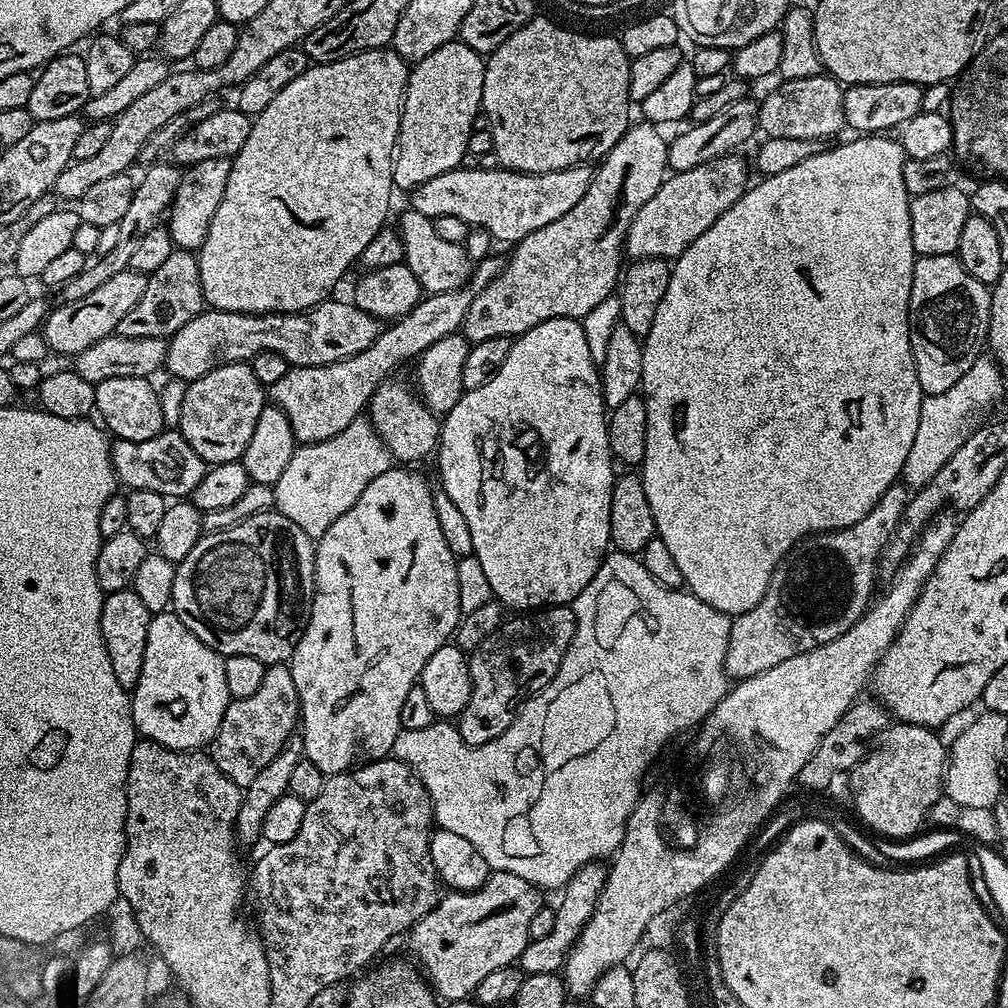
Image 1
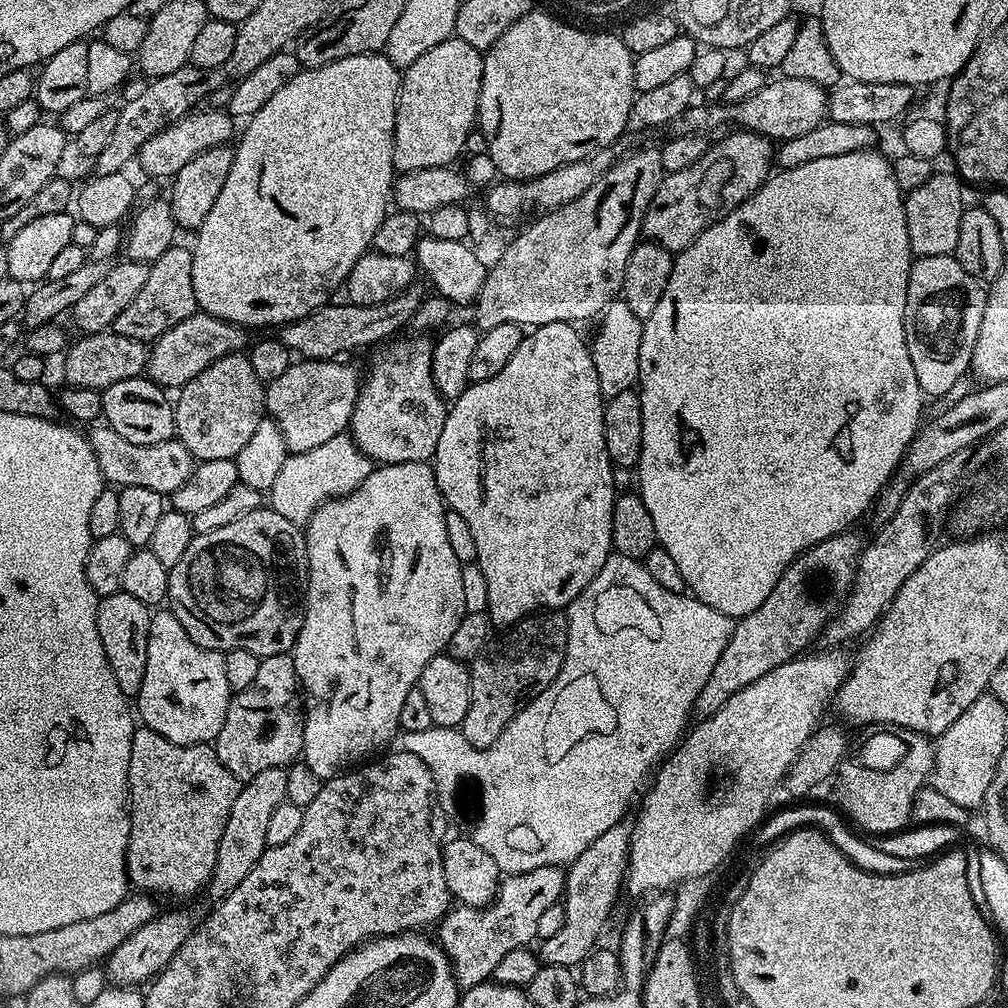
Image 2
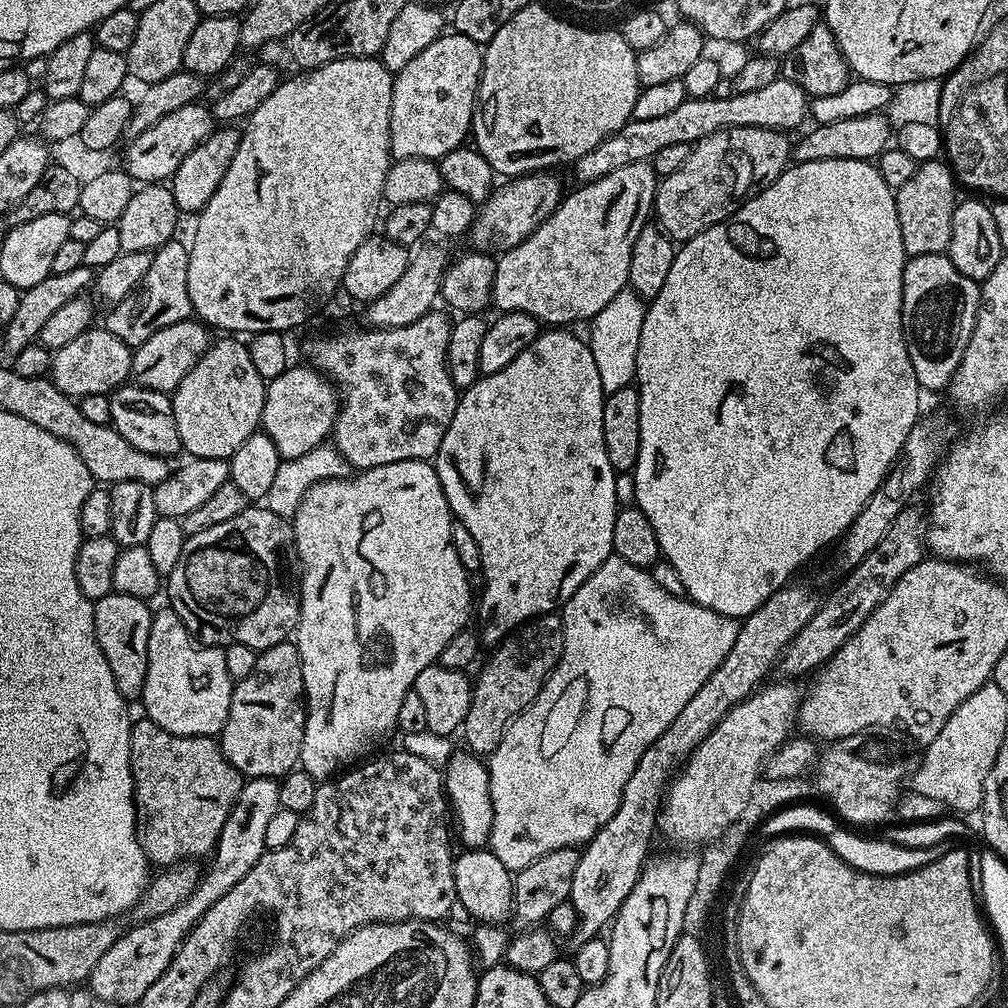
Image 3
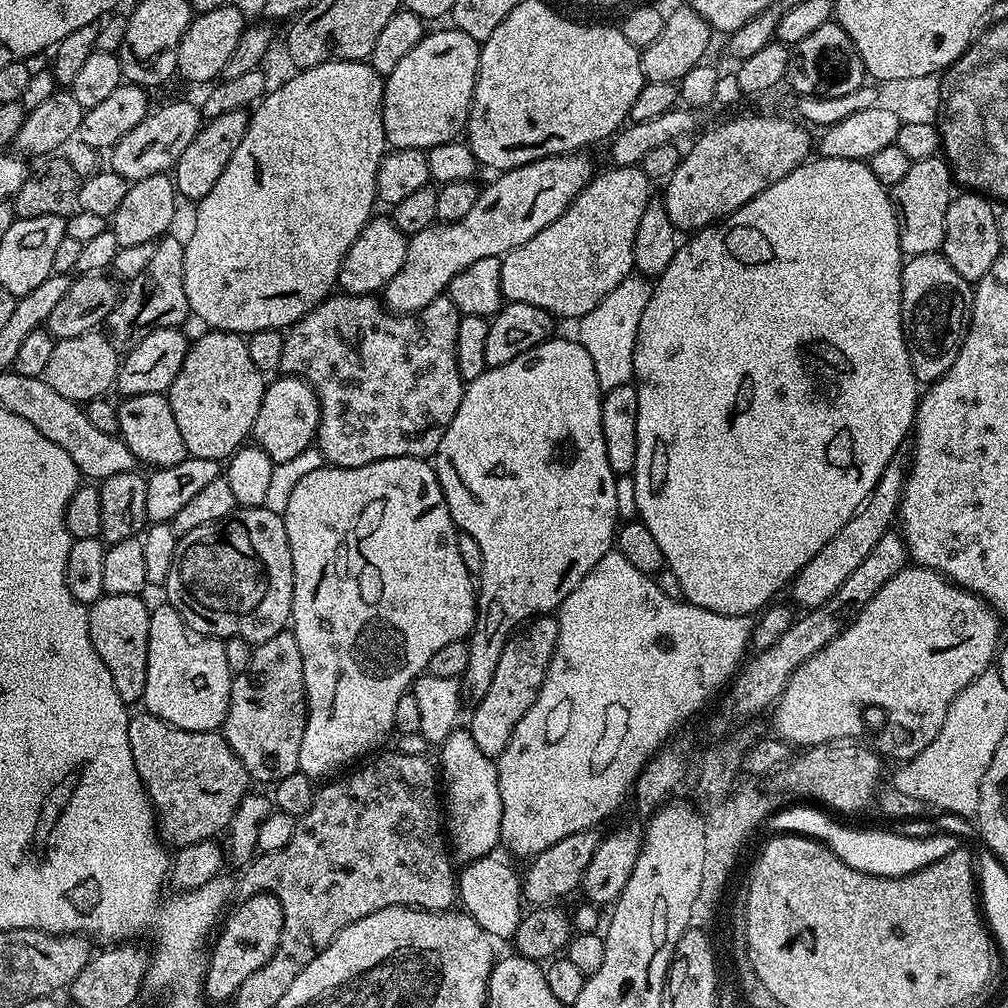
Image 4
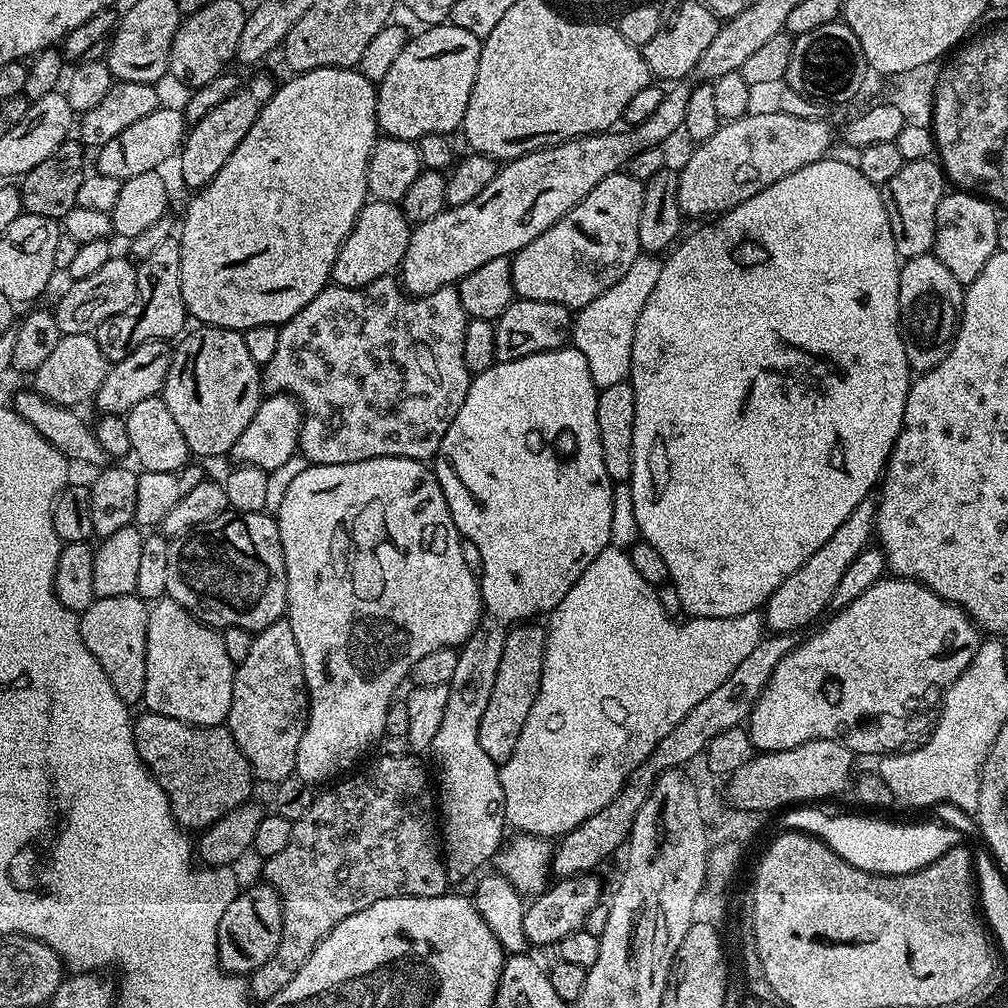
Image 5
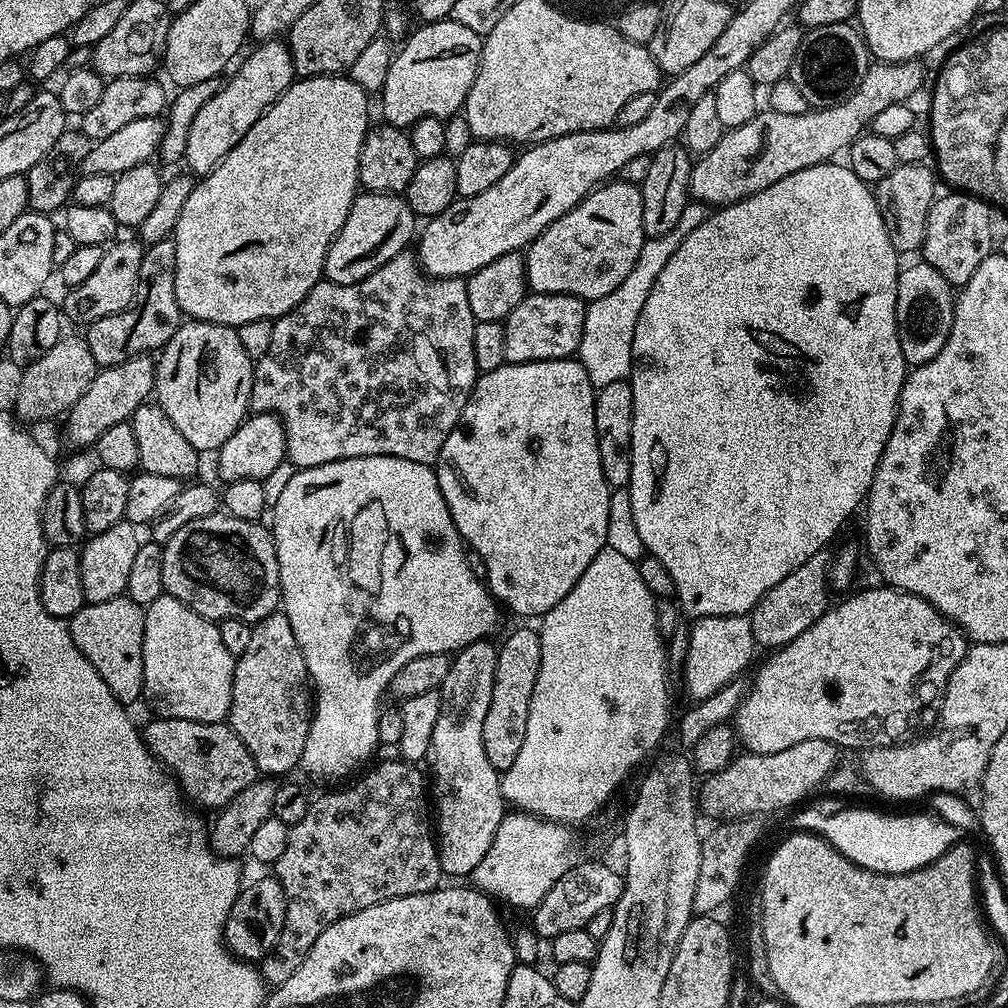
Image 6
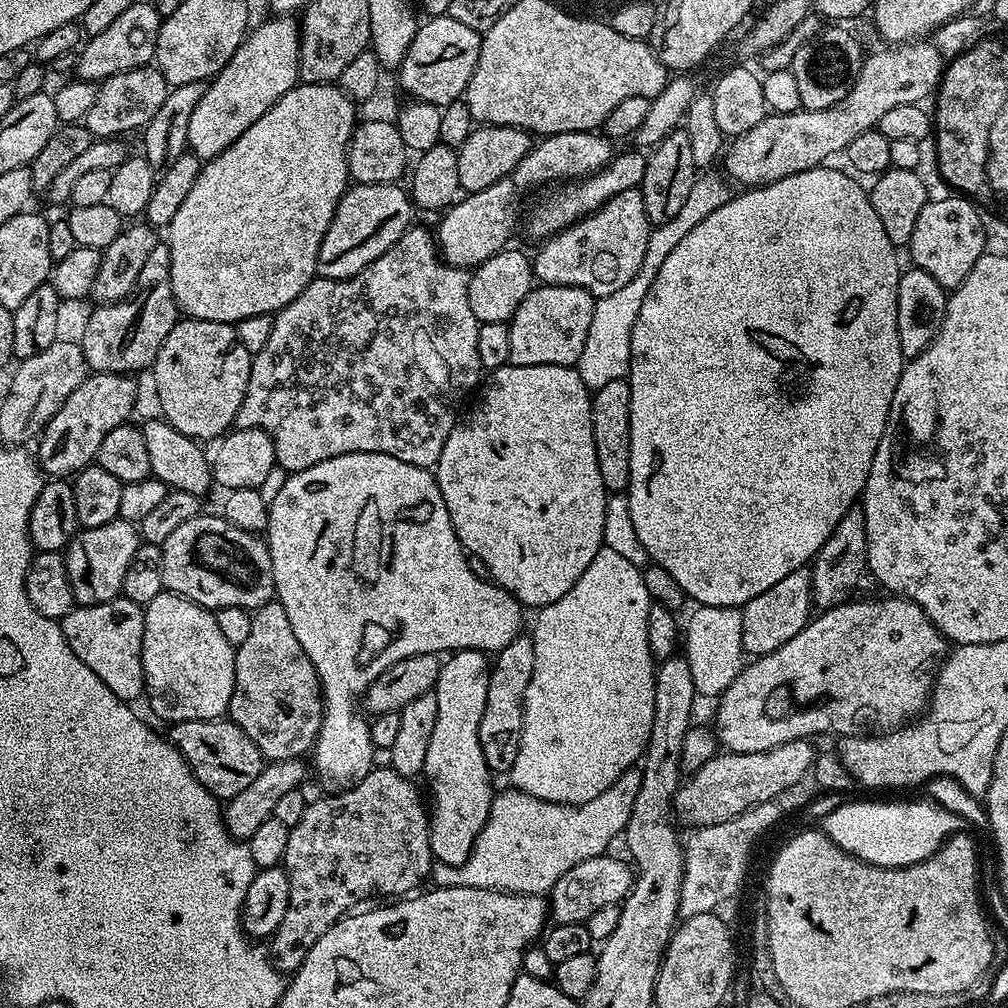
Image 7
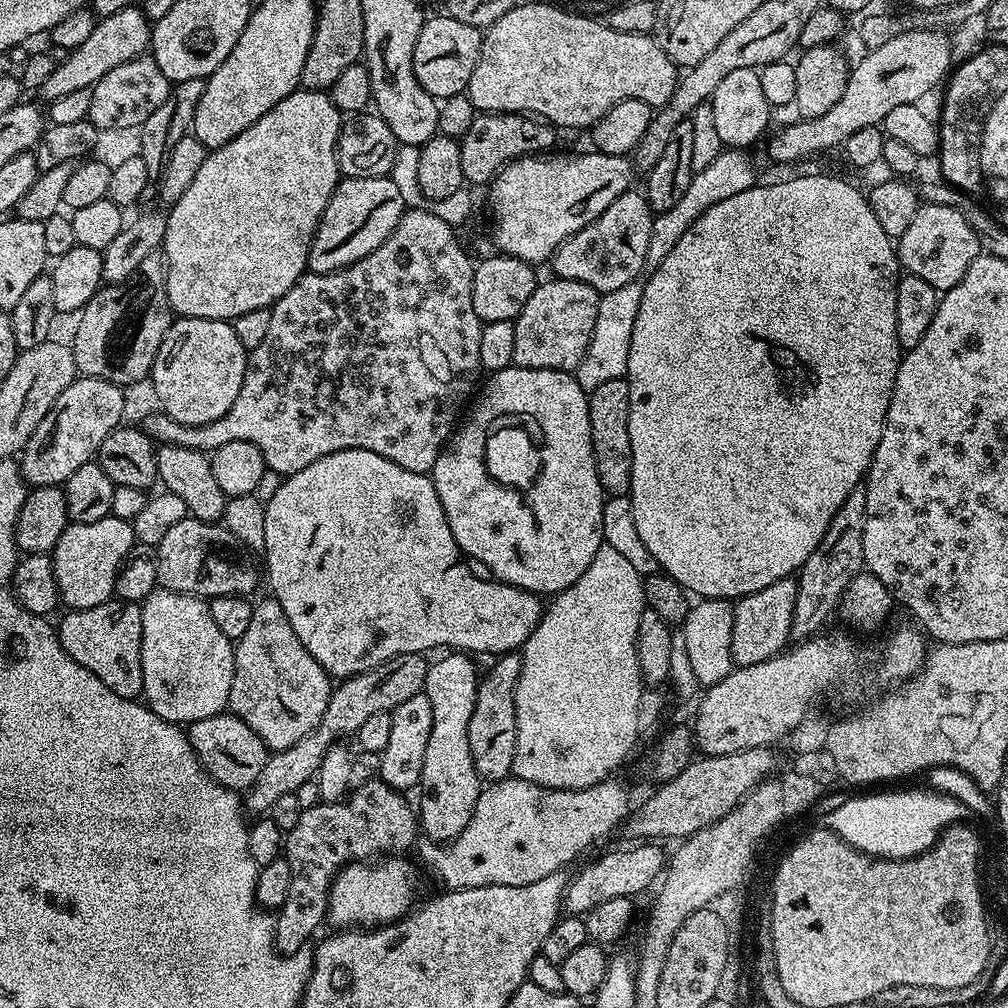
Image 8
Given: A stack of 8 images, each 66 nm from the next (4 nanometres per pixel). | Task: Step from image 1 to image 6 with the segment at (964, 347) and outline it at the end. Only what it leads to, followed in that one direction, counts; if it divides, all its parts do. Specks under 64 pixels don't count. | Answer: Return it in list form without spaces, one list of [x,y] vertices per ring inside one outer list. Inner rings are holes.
[[[923,262],[904,264],[898,278],[898,294],[896,295],[896,325],[898,326],[898,342],[902,346],[904,363],[908,366],[925,364],[946,346],[946,338],[950,338],[950,330],[954,322],[956,296],[954,286],[934,266]]]

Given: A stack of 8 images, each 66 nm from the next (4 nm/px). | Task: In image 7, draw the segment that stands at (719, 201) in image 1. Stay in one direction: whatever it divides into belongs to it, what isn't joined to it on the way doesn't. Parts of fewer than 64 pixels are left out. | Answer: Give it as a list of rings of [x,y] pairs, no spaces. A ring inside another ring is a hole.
[[[909,42],[884,46],[881,52],[876,52],[873,56],[869,55],[865,59],[850,94],[846,94],[846,98],[842,98],[842,102],[834,102],[834,106],[826,106],[826,110],[769,114],[764,117],[762,122],[758,122],[758,126],[754,126],[754,130],[746,130],[746,134],[735,137],[723,153],[722,165],[724,164],[725,168],[723,171],[726,173],[727,179],[737,185],[740,183],[740,186],[759,186],[772,184],[775,180],[781,180],[790,174],[798,174],[811,168],[821,167],[827,161],[824,160],[827,156],[832,156],[835,152],[843,153],[854,138],[864,131],[875,129],[880,123],[882,114],[886,114],[894,106],[920,104],[927,96],[929,99],[935,93],[945,67],[945,61],[941,59],[935,43]]]

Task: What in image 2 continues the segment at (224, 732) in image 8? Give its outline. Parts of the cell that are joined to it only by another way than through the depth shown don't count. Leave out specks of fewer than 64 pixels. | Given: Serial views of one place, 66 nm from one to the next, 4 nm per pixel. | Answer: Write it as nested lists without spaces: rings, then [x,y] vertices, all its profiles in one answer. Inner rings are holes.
[[[137,727],[132,734],[128,763],[128,879],[131,887],[157,897],[192,896],[199,888],[201,891],[212,876],[222,830],[226,830],[230,806],[234,806],[241,787],[242,781],[222,766],[211,743],[179,744],[162,738],[162,734],[154,730]]]

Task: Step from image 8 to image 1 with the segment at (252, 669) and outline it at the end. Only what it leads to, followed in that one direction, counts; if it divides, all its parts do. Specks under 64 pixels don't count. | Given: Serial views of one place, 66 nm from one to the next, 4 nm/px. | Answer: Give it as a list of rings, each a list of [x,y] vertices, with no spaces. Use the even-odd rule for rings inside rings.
[[[287,663],[267,665],[262,674],[262,684],[250,698],[232,700],[228,705],[226,714],[218,726],[218,734],[212,739],[210,745],[210,755],[214,766],[226,774],[235,784],[246,786],[258,778],[262,766],[266,766],[279,754],[281,748],[293,739],[292,731],[297,731],[300,719],[300,699],[294,686],[291,667]]]

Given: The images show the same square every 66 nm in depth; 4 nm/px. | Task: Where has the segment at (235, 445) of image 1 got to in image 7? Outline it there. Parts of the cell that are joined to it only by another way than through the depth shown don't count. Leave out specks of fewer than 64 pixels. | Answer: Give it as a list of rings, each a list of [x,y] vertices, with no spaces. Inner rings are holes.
[[[191,318],[177,319],[174,330],[170,330],[166,342],[162,342],[156,363],[150,369],[150,375],[156,379],[156,396],[164,411],[161,412],[163,419],[172,424],[174,430],[197,442],[215,441],[225,435],[235,425],[238,410],[246,398],[252,357],[253,353],[248,352],[242,342],[238,342],[238,334],[233,325]]]

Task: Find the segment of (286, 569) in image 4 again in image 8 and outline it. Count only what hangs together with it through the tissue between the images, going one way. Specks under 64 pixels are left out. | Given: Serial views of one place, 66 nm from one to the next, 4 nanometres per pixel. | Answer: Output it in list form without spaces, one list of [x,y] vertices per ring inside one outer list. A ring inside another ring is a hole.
[[[186,518],[166,533],[166,538],[155,545],[154,559],[158,570],[158,584],[175,592],[191,596],[211,598],[213,596],[253,595],[256,583],[261,583],[262,572],[254,561],[253,553],[245,550],[238,538],[230,534],[223,523],[210,520]]]

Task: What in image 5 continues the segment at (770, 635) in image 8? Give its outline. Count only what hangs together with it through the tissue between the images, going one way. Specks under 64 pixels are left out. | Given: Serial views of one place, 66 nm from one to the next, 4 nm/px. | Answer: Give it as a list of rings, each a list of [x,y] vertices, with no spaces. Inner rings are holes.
[[[869,498],[858,502],[854,506],[854,514],[830,534],[826,546],[818,550],[818,554],[810,554],[810,558],[770,594],[767,604],[762,609],[762,615],[767,631],[772,634],[796,634],[799,628],[804,628],[807,624],[812,624],[816,619],[819,621],[825,615],[824,607],[835,601],[838,582],[842,582],[842,574],[846,574],[846,569],[858,554],[869,547],[876,531],[876,505],[875,499]]]

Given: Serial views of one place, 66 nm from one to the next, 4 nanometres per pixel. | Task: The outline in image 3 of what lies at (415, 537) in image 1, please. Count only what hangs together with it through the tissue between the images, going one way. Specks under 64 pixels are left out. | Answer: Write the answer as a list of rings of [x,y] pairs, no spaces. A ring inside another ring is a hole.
[[[427,460],[390,462],[386,466],[365,468],[347,478],[318,482],[310,486],[310,490],[306,490],[296,515],[291,517],[290,523],[294,530],[301,570],[300,620],[296,624],[294,643],[302,662],[302,682],[306,701],[304,741],[300,751],[299,767],[309,772],[316,781],[324,782],[351,769],[369,754],[375,753],[377,751],[375,748],[383,742],[384,735],[396,728],[402,698],[406,698],[406,694],[413,691],[418,674],[422,674],[426,666],[437,663],[442,650],[446,650],[450,638],[454,638],[469,627],[468,615],[471,612],[473,615],[474,612],[474,592],[472,596],[472,588],[468,585],[470,574],[462,566],[462,562],[458,562],[458,550],[454,550],[452,541],[454,517],[446,502],[442,482],[438,478],[435,467]]]

